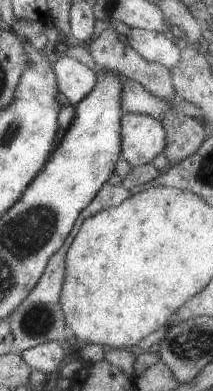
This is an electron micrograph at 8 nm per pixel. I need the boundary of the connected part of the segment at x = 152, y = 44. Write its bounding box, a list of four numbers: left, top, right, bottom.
[127,28,180,69]

